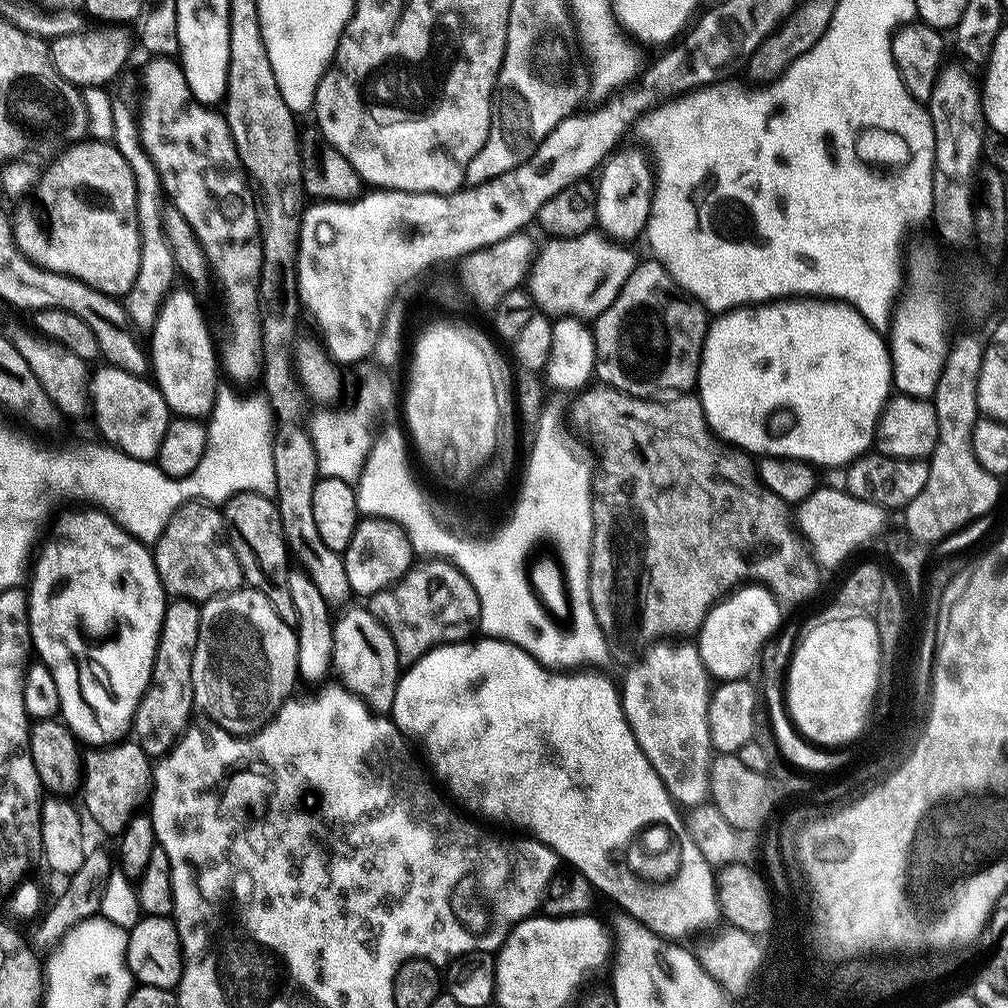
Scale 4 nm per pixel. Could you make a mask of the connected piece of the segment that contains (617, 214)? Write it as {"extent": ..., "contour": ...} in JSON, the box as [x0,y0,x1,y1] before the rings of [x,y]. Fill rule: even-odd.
{"extent":[596,148,656,240],"contour":[[[623,148],[613,152],[602,165],[596,191],[596,219],[599,227],[610,236],[628,240],[628,237],[645,231],[652,209],[652,194],[656,191],[656,178],[649,153],[647,156],[636,148]]]}

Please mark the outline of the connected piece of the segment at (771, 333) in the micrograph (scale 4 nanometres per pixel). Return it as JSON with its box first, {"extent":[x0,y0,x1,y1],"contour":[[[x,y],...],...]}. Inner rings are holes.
{"extent":[698,298,894,468],"contour":[[[794,298],[785,302],[765,302],[755,306],[745,306],[743,308],[734,308],[731,312],[725,312],[717,315],[715,319],[708,325],[708,333],[704,339],[704,352],[700,356],[700,379],[698,381],[698,399],[701,406],[704,408],[704,417],[708,419],[708,427],[712,429],[713,433],[725,445],[731,446],[737,450],[743,450],[745,453],[753,454],[757,452],[757,457],[763,458],[766,456],[782,456],[785,460],[801,460],[809,466],[819,466],[824,468],[836,468],[841,466],[847,466],[855,460],[859,460],[861,456],[865,455],[873,447],[876,439],[876,429],[880,423],[880,416],[884,413],[885,405],[888,403],[890,397],[894,392],[894,383],[892,381],[892,353],[889,345],[884,344],[884,340],[879,331],[873,328],[871,324],[866,322],[866,318],[862,318],[862,314],[857,308],[851,308],[850,305],[843,302],[815,302],[812,300],[804,301],[798,298]]]}

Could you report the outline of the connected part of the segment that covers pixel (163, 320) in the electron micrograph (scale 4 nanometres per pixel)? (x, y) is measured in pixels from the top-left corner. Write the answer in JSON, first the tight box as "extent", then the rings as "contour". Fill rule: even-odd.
{"extent":[150,287,222,418],"contour":[[[177,287],[169,292],[164,300],[156,322],[150,328],[152,333],[152,348],[150,344],[150,366],[155,372],[154,382],[159,388],[162,398],[168,403],[169,413],[180,418],[204,418],[211,413],[215,406],[217,389],[222,384],[222,368],[218,363],[218,348],[212,345],[212,332],[204,321],[204,312],[196,301],[196,296],[187,287]]]}

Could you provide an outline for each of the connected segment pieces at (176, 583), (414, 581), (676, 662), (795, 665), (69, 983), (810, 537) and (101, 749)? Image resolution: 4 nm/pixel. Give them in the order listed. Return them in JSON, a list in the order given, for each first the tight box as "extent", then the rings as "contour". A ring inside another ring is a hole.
[{"extent":[154,502,245,602],"contour":[[[207,502],[181,505],[156,539],[154,559],[165,593],[172,598],[197,602],[213,600],[224,592],[235,592],[245,583],[236,552],[226,539],[226,525],[219,507]]]},{"extent":[366,558,480,666],"contour":[[[435,558],[417,563],[399,583],[367,597],[366,607],[386,626],[404,666],[420,660],[431,648],[467,641],[480,622],[480,599],[474,586],[470,586],[455,564]]]},{"extent":[622,638,714,810],"contour":[[[661,638],[649,643],[643,649],[640,661],[624,676],[622,699],[624,717],[628,720],[630,730],[634,730],[634,738],[638,738],[638,746],[642,746],[642,754],[654,766],[658,778],[666,786],[677,805],[685,804],[688,810],[699,808],[709,799],[714,749],[710,738],[710,722],[708,707],[712,702],[714,680],[709,668],[700,656],[699,647],[695,643],[687,644],[684,638]]]},{"extent":[786,614,881,746],"contour":[[[844,614],[841,620],[824,620],[821,624],[816,624],[804,637],[799,637],[800,645],[791,653],[790,661],[792,665],[788,668],[788,678],[786,677],[786,703],[787,712],[795,724],[797,731],[805,740],[817,746],[848,746],[846,744],[857,739],[860,729],[860,716],[864,716],[864,711],[868,709],[868,700],[872,700],[872,688],[876,688],[876,640],[881,637],[878,634],[878,626],[875,625],[873,617],[868,614]]]},{"extent":[42,916,132,996],"contour":[[[95,916],[76,924],[49,955],[42,996],[108,996],[108,968],[125,968],[124,976],[132,976],[125,962],[127,945],[127,929],[111,921]],[[108,960],[120,960],[120,964],[108,964]]]},{"extent":[794,487,885,569],"contour":[[[817,487],[801,504],[795,505],[794,524],[798,529],[805,545],[810,549],[810,555],[821,569],[836,568],[855,548],[863,546],[867,540],[872,540],[884,528],[885,509],[878,504],[871,504],[869,500],[854,498],[848,491],[836,488]]]},{"extent":[80,740,152,835],"contour":[[[134,740],[119,741],[113,745],[94,746],[87,749],[82,756],[82,779],[80,795],[84,798],[85,811],[96,820],[100,820],[101,828],[119,835],[124,831],[129,818],[144,792],[151,783],[152,762]]]}]

